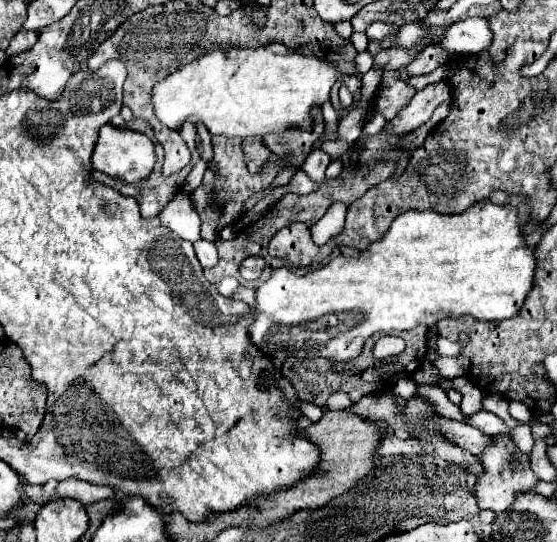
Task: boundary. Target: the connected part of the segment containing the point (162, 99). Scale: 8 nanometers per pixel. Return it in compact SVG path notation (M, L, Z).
M271 43L259 49L207 53L159 81L153 87L151 103L155 119L173 131L179 131L183 123L203 123L211 135L239 139L283 133L291 127L307 131L311 125L309 107L323 105L337 79L343 79L351 93L361 87L355 75L341 75L333 65L313 55L301 55L281 43Z

